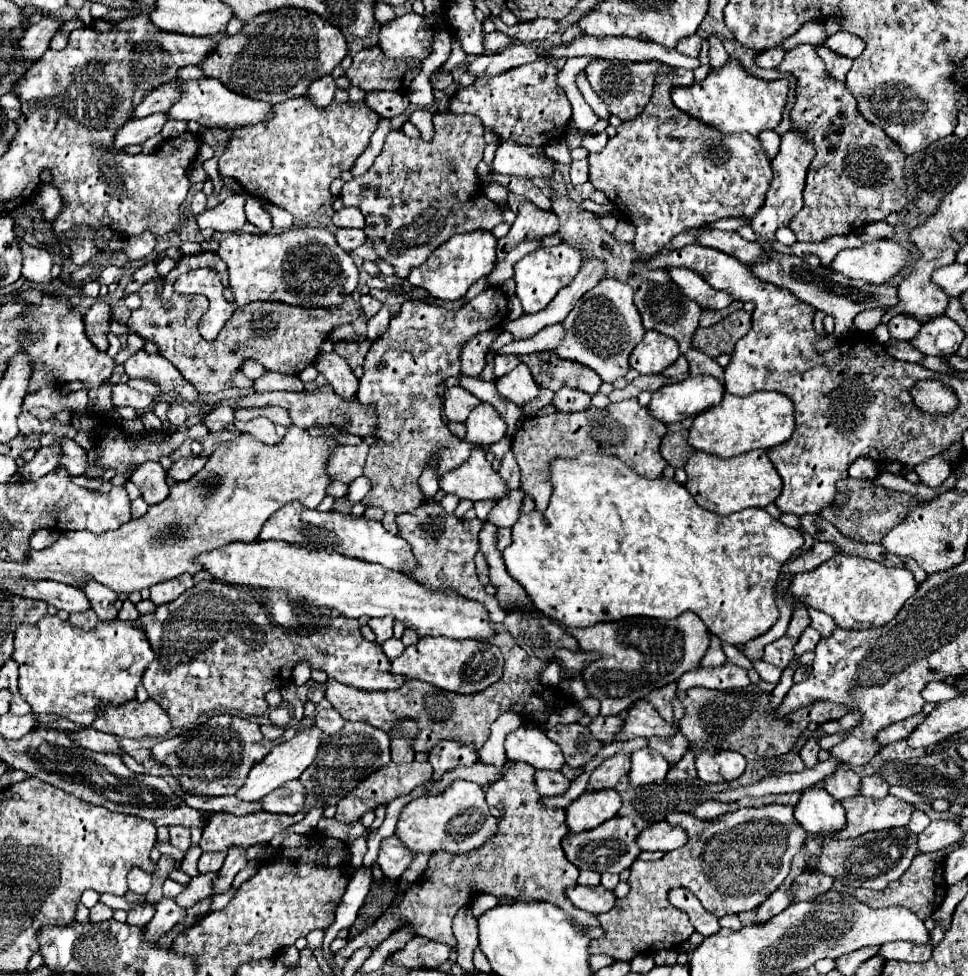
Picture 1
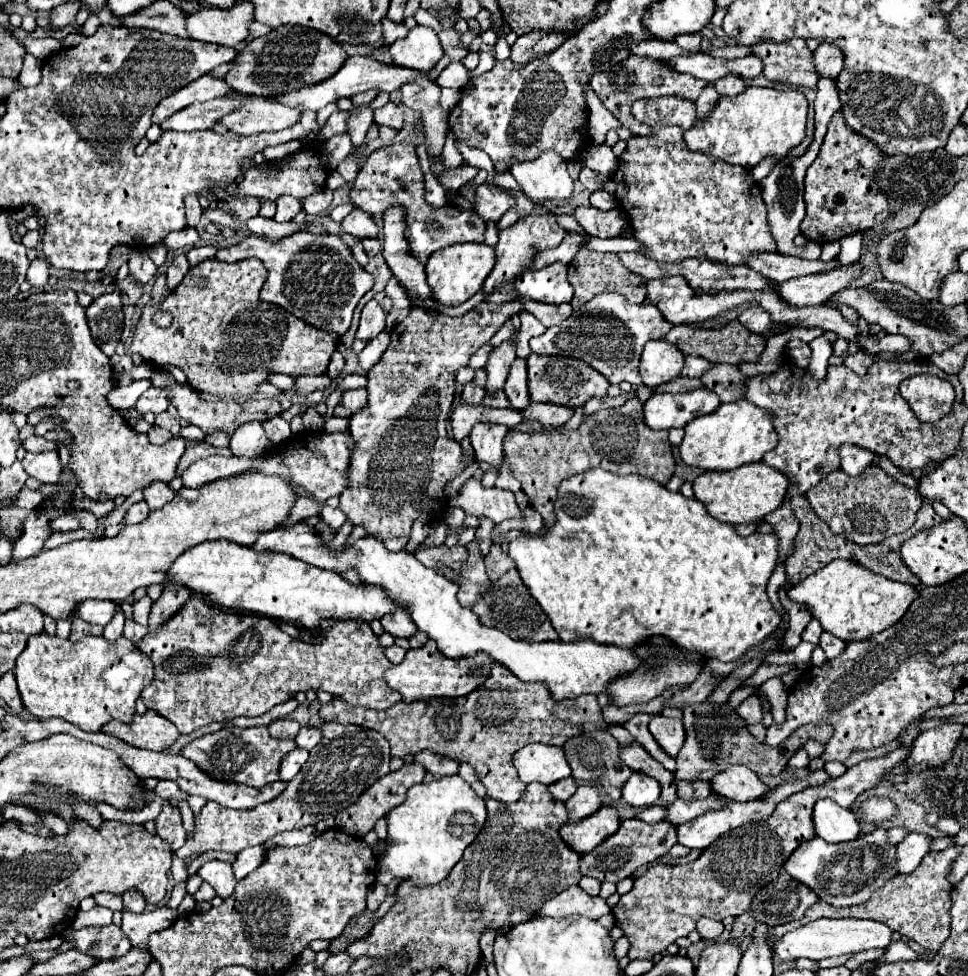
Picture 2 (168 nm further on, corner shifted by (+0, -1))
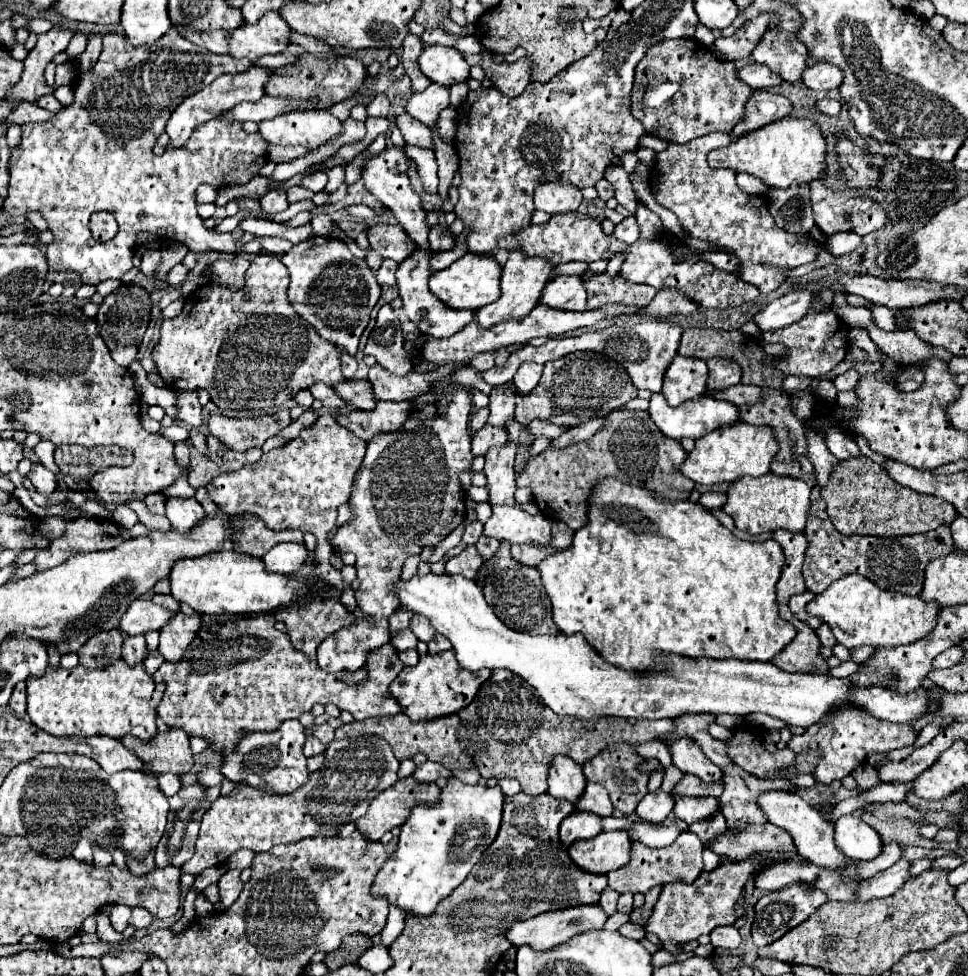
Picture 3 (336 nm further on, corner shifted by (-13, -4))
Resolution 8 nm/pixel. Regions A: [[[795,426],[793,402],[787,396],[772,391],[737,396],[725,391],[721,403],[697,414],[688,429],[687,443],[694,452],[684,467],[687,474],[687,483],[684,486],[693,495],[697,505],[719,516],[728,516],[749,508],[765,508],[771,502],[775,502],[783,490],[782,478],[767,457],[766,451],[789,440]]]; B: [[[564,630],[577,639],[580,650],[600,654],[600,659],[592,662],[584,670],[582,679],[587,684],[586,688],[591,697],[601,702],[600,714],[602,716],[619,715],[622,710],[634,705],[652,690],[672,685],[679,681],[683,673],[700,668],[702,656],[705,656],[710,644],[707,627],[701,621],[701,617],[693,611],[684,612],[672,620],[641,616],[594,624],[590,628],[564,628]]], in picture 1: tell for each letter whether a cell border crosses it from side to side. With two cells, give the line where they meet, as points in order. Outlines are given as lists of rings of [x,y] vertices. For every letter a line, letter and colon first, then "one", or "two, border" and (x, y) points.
A: two, border (694, 451), (705, 451), (722, 458), (743, 454), (746, 451), (757, 448), (765, 451)
B: one

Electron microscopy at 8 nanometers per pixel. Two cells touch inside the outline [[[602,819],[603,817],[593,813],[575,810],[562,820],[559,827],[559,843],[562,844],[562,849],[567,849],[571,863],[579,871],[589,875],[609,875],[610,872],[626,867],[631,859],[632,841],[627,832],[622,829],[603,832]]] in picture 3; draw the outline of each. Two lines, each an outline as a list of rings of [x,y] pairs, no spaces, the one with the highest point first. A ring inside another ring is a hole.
[[[573,811],[562,820],[559,827],[559,843],[569,849],[580,840],[590,840],[602,832],[603,817],[588,812]]]
[[[600,832],[590,840],[580,840],[567,849],[571,863],[589,875],[609,875],[630,862],[631,845],[627,832]]]

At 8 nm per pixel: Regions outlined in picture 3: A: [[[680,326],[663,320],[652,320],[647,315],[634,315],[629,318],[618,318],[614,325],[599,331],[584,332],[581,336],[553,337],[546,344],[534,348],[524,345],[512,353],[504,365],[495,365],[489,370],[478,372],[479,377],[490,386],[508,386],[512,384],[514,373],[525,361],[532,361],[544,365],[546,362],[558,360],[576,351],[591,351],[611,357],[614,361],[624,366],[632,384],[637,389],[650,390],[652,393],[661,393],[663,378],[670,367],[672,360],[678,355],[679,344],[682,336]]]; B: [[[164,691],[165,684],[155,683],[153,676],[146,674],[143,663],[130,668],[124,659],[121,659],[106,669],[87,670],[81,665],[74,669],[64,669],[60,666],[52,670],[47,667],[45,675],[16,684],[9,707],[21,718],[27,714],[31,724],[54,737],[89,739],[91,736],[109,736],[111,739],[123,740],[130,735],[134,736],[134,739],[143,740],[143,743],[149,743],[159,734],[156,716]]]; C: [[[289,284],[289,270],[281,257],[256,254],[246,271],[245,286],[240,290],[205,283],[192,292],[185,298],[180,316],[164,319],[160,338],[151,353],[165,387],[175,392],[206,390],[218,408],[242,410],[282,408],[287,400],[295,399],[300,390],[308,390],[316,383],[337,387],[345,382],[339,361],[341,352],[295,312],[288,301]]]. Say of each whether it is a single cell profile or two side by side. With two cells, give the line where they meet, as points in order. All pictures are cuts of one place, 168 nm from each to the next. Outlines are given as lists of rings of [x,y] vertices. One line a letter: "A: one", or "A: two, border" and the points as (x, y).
A: one
B: two, border (25, 682), (26, 698), (27, 713)
C: one

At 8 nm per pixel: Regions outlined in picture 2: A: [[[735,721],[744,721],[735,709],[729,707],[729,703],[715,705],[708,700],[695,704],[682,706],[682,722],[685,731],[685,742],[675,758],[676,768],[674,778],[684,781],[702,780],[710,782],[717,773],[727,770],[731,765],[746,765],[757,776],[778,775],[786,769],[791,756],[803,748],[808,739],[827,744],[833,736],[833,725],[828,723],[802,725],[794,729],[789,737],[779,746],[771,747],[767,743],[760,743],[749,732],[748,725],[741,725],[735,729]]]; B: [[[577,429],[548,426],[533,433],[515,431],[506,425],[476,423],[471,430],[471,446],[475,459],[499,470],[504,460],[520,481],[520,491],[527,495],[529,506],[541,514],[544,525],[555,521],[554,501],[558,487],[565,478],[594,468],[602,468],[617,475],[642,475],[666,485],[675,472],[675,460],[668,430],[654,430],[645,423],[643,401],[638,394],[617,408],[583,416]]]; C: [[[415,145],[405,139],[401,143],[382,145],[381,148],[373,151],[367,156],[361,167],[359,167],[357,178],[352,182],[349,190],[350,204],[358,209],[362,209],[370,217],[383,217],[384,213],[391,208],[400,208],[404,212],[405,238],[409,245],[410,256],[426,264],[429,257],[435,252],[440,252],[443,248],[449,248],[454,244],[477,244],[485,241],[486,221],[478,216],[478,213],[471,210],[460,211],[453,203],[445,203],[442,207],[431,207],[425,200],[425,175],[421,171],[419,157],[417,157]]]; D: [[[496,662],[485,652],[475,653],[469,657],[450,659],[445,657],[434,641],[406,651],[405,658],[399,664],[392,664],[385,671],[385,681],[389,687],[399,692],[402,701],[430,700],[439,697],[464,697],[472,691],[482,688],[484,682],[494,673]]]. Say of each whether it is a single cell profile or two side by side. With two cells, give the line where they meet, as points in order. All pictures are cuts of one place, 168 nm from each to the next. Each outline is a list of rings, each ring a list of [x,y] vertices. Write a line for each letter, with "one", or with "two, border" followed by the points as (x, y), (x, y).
A: one
B: two, border (510, 428), (504, 435), (502, 442), (504, 459)
C: one
D: one

